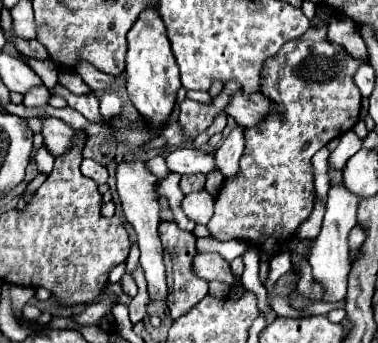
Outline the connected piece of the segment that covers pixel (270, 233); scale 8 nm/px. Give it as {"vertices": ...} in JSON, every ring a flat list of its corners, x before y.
{"vertices":[[310,27,298,41,286,43,266,65,262,67,260,93,276,105,276,113,266,115,258,125,244,129,244,155,240,159,240,173,234,181,226,181,214,201,214,217,208,229,214,239,244,239,256,245,260,251,278,253,294,237,294,229,310,215,314,203,314,175,312,175,312,155,322,149,328,141,350,131,358,123,362,96,356,89,352,75,360,61,352,59,340,45,330,43,326,37,326,27]]}

